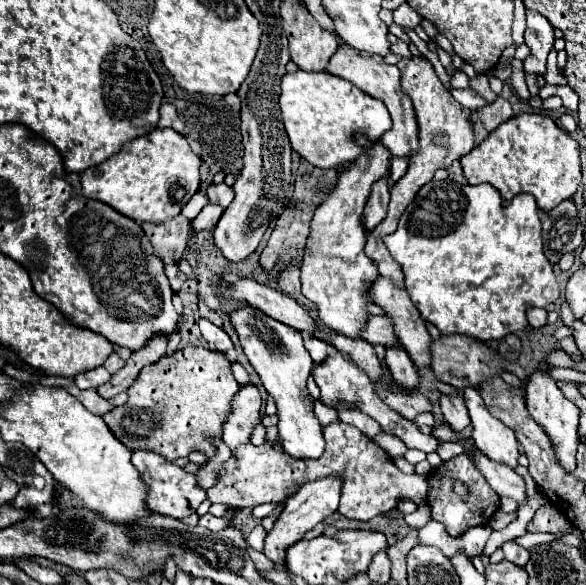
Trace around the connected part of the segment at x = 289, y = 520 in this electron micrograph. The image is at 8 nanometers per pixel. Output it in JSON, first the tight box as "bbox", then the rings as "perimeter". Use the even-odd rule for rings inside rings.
{"bbox":[264,477,340,565],"perimeter":[[[328,477],[328,479],[318,479],[312,483],[306,483],[296,491],[296,495],[290,495],[286,499],[286,505],[280,513],[280,519],[276,521],[274,529],[266,535],[264,539],[264,555],[274,563],[274,565],[286,565],[286,549],[300,541],[306,531],[310,531],[314,525],[322,523],[326,517],[336,513],[338,509],[338,499],[340,499],[340,477]]]}

